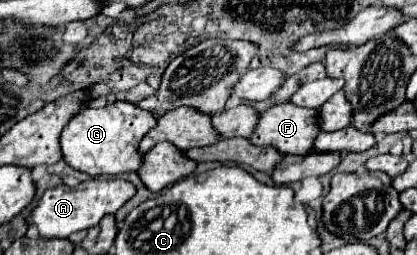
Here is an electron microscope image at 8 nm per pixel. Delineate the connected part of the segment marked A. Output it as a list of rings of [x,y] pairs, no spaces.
[[[91,178],[77,186],[61,184],[41,196],[37,208],[29,216],[29,222],[39,228],[41,238],[67,238],[73,232],[99,224],[105,214],[115,214],[127,200],[135,196],[135,192],[135,186],[121,178]]]

